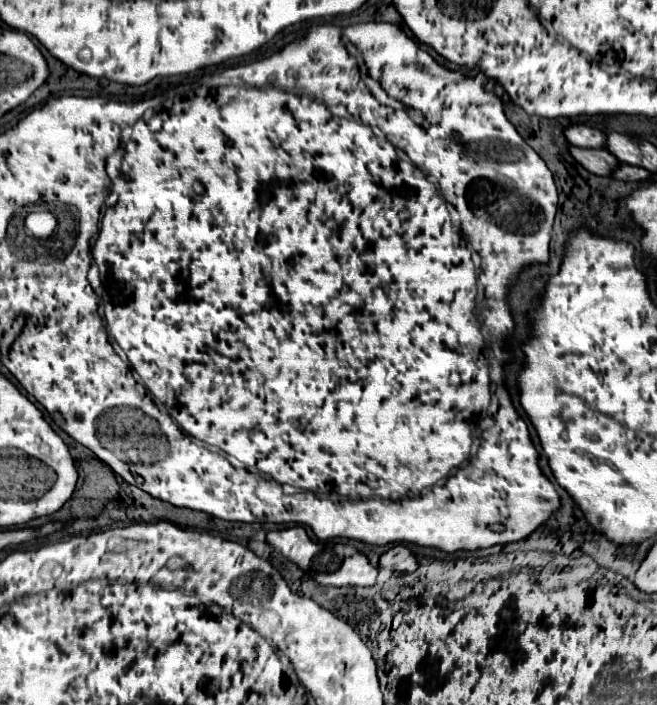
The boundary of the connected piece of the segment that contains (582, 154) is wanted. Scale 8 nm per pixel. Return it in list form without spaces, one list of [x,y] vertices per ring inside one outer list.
[[[570,147],[570,153],[572,153],[572,157],[584,169],[588,169],[594,175],[610,177],[618,169],[618,165],[620,165],[620,161],[608,149],[580,149],[580,147]]]

